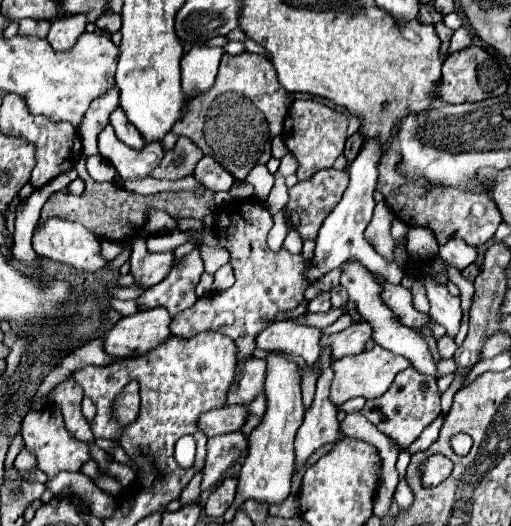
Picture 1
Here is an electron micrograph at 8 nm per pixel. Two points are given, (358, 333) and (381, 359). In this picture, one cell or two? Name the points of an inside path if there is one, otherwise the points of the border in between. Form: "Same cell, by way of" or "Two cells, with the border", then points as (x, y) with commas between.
Two cells, with the border (333, 360), (338, 360), (344, 358), (345, 356), (352, 356), (366, 350)

